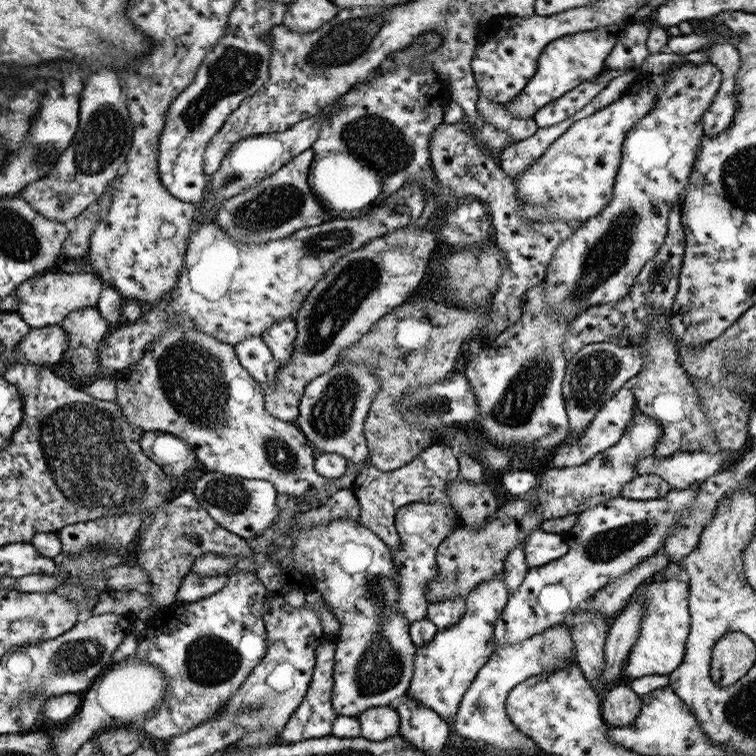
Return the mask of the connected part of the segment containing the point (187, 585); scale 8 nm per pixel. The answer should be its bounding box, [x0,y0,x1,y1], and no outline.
[176,572,228,603]

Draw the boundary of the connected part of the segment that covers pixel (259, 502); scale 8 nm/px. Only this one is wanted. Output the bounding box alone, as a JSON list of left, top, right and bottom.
[188,472,278,539]

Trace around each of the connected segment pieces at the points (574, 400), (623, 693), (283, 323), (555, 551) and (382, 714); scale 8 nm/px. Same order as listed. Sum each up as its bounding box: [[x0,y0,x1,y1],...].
[[562,342,644,440],[601,684,641,727],[261,316,297,367],[523,527,569,568],[358,706,400,742]]

